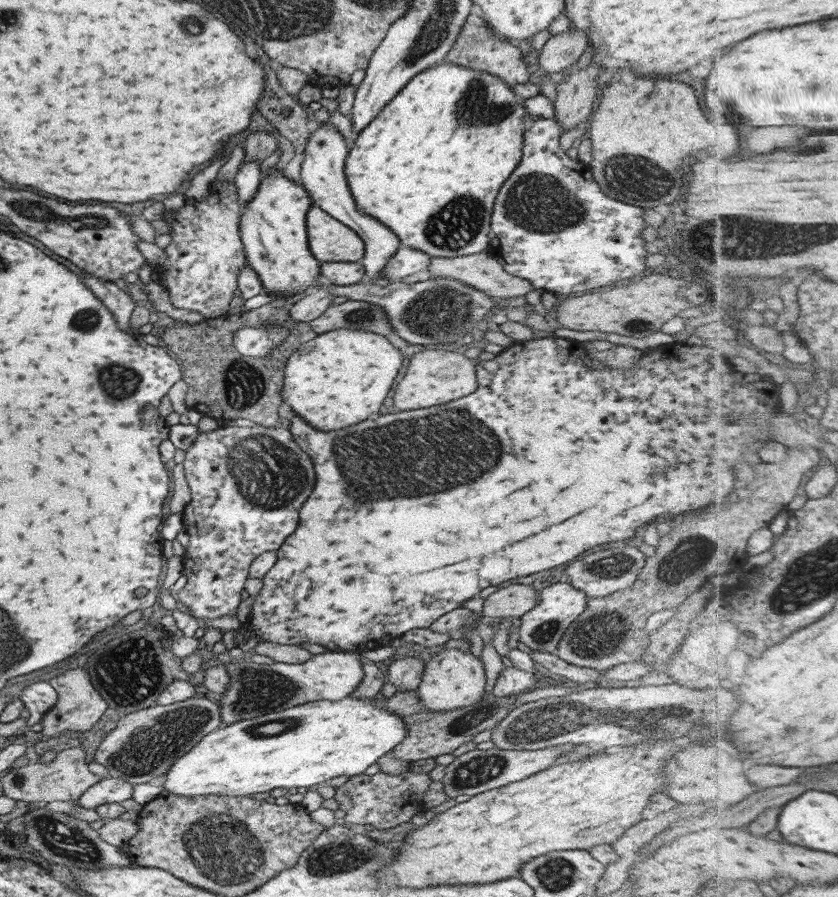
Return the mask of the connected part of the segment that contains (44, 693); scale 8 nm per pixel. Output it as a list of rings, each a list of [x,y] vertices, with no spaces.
[[[37,681],[24,687],[19,692],[18,699],[29,712],[26,720],[26,727],[29,728],[36,722],[40,722],[43,714],[55,704],[56,692],[47,681]]]

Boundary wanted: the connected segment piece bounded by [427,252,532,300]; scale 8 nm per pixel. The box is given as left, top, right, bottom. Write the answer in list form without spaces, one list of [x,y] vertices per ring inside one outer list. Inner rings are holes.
[[[485,252],[457,256],[456,258],[431,257],[429,264],[427,264],[427,272],[429,273],[429,278],[453,278],[453,280],[457,280],[467,285],[467,287],[481,291],[483,295],[487,295],[487,297],[493,300],[525,296],[527,292],[532,290],[529,281],[525,281],[525,278],[519,278],[505,273],[501,265],[497,263],[497,260],[489,257]]]

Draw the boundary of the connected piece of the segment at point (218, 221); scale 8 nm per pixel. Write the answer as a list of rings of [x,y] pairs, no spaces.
[[[213,182],[209,196],[202,200],[185,202],[181,208],[169,211],[165,209],[164,221],[169,227],[171,241],[164,248],[165,262],[157,268],[163,276],[162,284],[173,308],[198,312],[206,319],[229,314],[229,303],[237,287],[237,273],[245,267],[246,257],[238,235],[238,220],[242,210],[238,201],[234,183]]]

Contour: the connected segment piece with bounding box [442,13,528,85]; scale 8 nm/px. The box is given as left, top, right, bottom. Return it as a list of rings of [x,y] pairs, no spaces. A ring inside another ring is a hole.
[[[470,13],[462,22],[461,28],[442,62],[492,74],[507,85],[521,84],[528,79],[525,65],[521,61],[521,52],[517,49],[516,44],[493,34],[484,23],[483,18]]]

